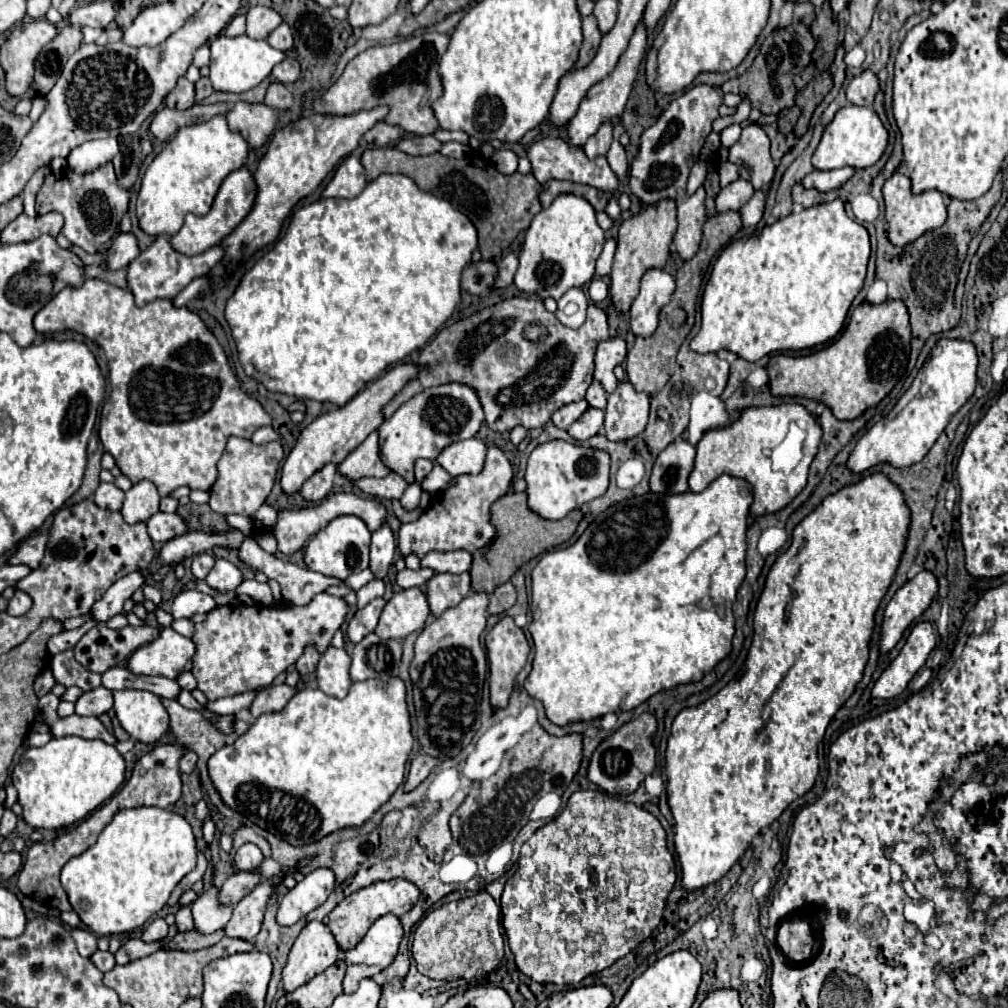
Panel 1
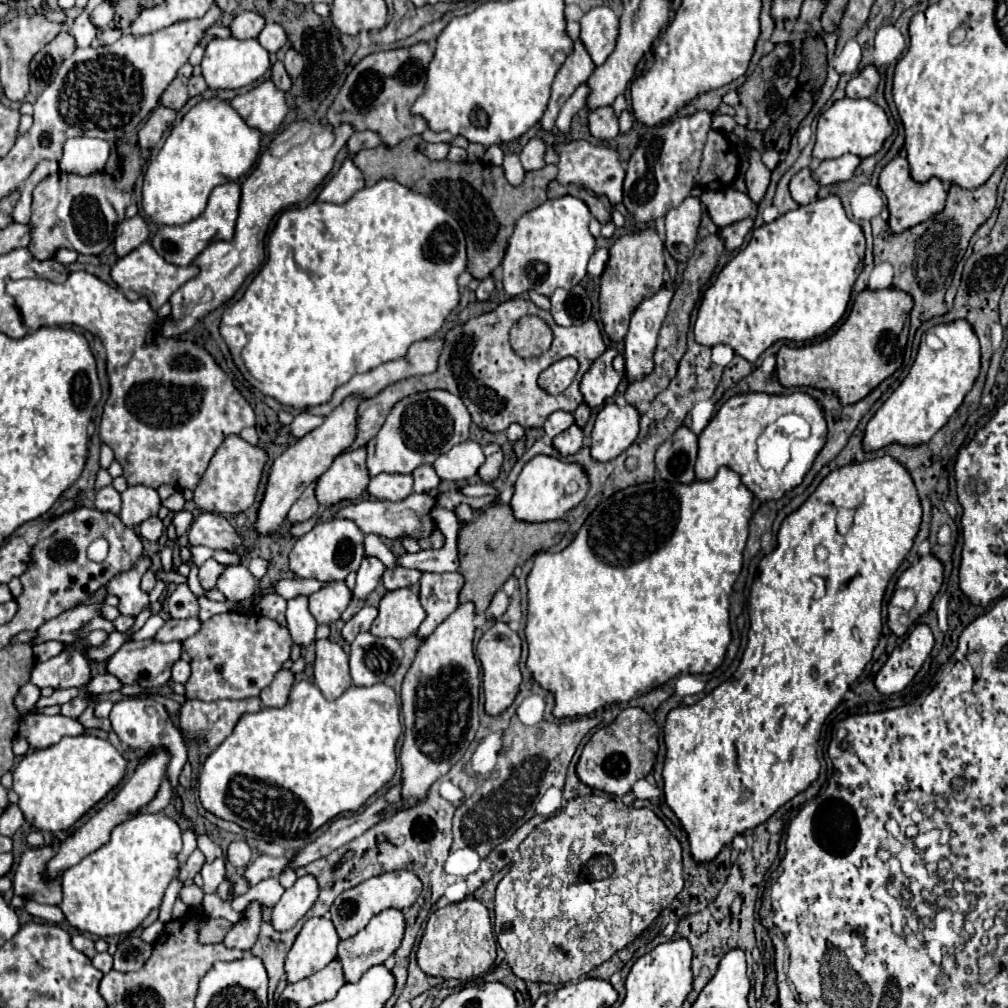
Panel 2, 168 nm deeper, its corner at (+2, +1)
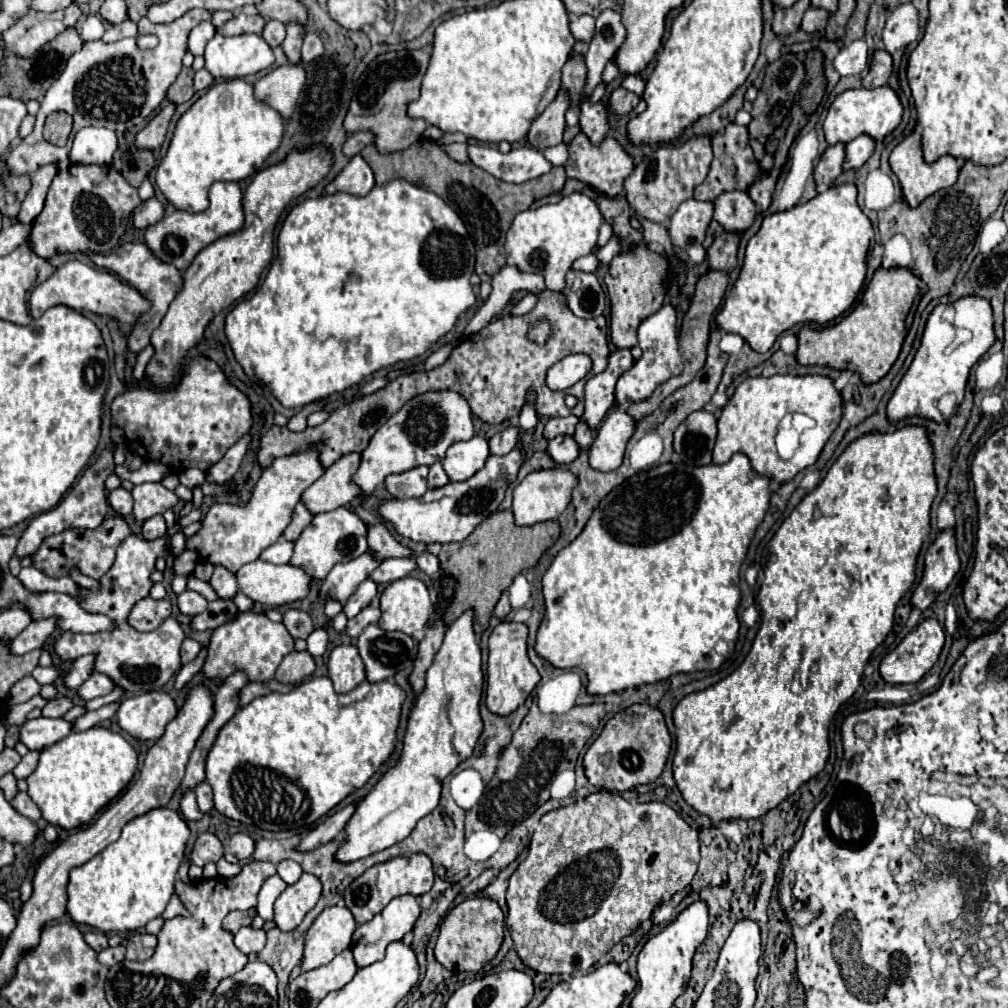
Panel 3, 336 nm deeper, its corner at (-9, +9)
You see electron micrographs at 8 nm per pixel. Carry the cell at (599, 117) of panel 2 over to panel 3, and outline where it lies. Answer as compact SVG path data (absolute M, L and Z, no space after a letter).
M615 88L613 92L611 92L611 96L609 96L609 104L611 104L611 108L617 112L617 114L627 114L627 112L631 112L637 104L639 104L639 96L637 94L633 94L633 92L627 92L625 88Z

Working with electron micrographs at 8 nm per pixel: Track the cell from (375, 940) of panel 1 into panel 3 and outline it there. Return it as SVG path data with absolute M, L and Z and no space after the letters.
M405 894L405 896L393 898L373 920L369 920L369 922L357 926L355 932L353 932L353 940L351 940L351 952L353 952L353 956L355 956L357 966L363 968L363 966L369 966L369 964L381 960L381 958L385 956L385 948L387 948L391 942L401 940L407 932L413 930L417 918L419 918L419 912L421 912L421 908L419 908L417 898L411 896L411 894Z

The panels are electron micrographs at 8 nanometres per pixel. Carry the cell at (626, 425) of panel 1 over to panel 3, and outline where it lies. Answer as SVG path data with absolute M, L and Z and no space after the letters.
M613 408L603 420L597 438L589 448L589 466L599 472L613 472L621 466L627 440L635 432L635 422L623 408Z

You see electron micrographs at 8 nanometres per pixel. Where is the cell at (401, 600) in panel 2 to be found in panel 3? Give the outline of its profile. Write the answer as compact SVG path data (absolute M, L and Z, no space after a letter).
M411 576L391 582L381 594L379 628L413 634L423 630L433 616L433 602L427 586Z

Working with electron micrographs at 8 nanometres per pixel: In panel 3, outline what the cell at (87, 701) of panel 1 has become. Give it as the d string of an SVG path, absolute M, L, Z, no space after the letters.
M55 698L55 700L49 700L49 702L47 702L47 706L41 710L41 716L61 718L71 706L73 706L71 698Z

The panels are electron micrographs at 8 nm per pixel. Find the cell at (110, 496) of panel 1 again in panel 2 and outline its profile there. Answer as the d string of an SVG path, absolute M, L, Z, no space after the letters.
M104 486L96 492L96 500L94 506L102 512L112 512L118 514L120 512L120 494L112 488L112 486Z

